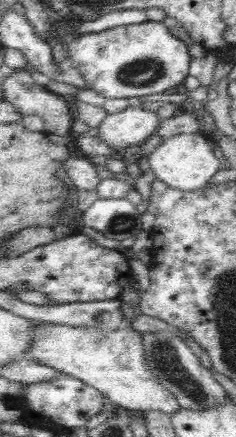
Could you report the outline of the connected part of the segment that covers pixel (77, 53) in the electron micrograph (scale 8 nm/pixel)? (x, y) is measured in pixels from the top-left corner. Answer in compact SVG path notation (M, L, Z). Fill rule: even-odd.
M144 20L100 33L76 33L68 48L68 58L90 89L110 99L166 93L183 85L190 75L188 46L173 36L163 21Z

